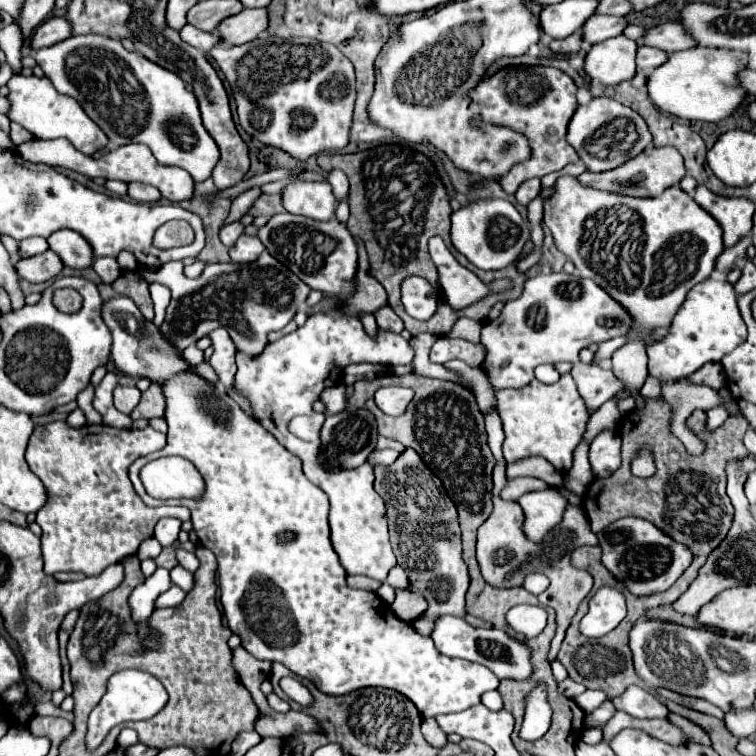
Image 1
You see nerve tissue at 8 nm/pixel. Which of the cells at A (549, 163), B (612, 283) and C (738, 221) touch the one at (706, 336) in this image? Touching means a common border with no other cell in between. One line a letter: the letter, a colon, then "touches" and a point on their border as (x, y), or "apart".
A: apart
B: touches (685, 298)
C: apart

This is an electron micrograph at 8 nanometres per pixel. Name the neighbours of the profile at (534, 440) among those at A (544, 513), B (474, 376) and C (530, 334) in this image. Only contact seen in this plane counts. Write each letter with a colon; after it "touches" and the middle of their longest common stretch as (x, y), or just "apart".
A: apart
B: touches (496, 401)
C: touches (579, 392)

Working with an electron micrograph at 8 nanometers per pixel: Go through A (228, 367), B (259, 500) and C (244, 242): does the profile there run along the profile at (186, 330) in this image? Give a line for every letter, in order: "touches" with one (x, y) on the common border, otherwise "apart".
A: touches (228, 334)
B: touches (168, 339)
C: touches (248, 262)

